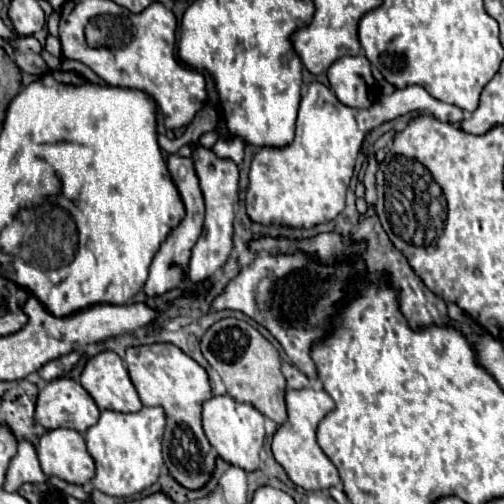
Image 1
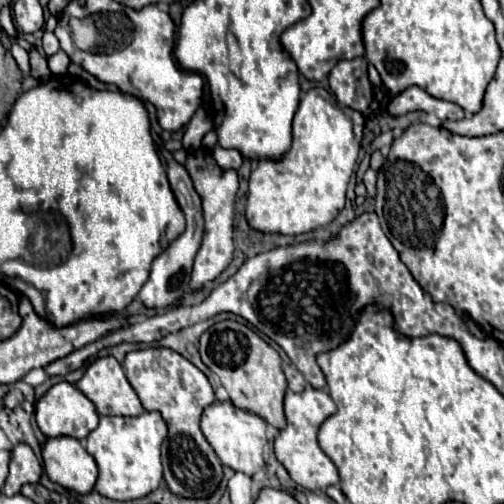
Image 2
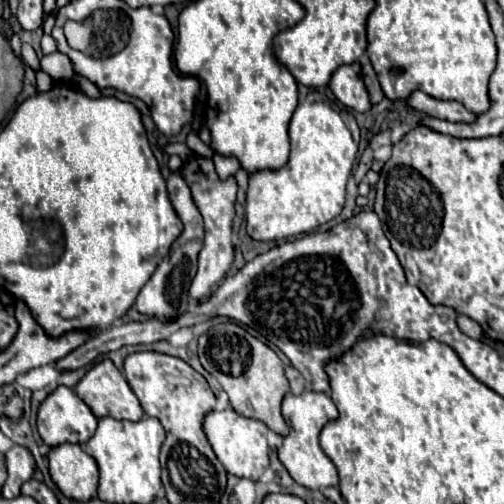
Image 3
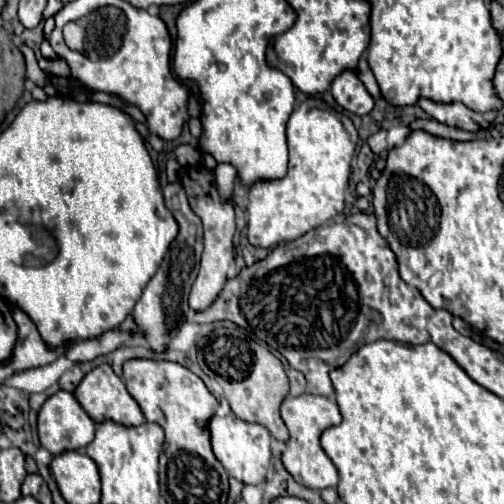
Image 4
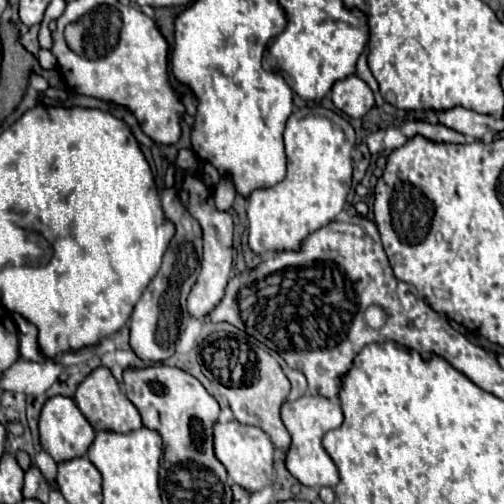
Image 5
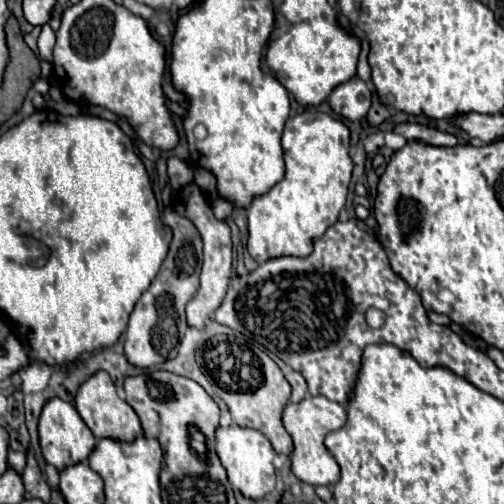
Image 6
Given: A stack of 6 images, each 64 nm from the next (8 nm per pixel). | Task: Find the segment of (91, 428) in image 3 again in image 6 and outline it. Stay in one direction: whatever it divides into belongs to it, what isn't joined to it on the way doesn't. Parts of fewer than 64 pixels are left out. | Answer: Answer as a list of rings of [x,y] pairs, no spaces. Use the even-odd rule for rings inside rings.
[[[52,398],[46,402],[42,416],[39,416],[38,420],[38,435],[44,458],[50,464],[54,464],[58,470],[66,468],[68,464],[76,464],[76,462],[86,460],[88,452],[92,452],[92,448],[96,446],[96,436],[84,424],[78,410],[70,402],[60,400],[60,398]]]

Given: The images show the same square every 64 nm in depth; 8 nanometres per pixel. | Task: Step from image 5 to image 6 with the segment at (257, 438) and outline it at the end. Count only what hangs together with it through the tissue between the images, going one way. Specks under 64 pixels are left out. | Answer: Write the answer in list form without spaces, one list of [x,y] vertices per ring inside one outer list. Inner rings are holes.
[[[228,426],[216,430],[216,452],[222,462],[222,466],[228,472],[228,480],[234,488],[238,488],[246,498],[262,498],[264,494],[272,492],[276,486],[276,468],[272,464],[274,460],[274,448],[270,440],[260,432],[252,428],[242,426]]]

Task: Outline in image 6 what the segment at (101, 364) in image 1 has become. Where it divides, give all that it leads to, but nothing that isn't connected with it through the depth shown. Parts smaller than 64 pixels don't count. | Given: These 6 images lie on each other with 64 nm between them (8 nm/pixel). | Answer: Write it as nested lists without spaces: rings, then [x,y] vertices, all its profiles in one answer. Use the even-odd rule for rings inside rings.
[[[104,370],[94,372],[94,374],[78,388],[74,406],[76,406],[78,414],[82,416],[82,420],[88,424],[88,428],[94,432],[96,438],[112,436],[112,438],[118,438],[118,440],[134,440],[134,438],[142,432],[138,414],[134,412],[134,408],[132,408],[126,400],[122,400],[122,398],[116,394],[116,386],[114,386],[114,382],[110,380],[108,372],[104,372]]]

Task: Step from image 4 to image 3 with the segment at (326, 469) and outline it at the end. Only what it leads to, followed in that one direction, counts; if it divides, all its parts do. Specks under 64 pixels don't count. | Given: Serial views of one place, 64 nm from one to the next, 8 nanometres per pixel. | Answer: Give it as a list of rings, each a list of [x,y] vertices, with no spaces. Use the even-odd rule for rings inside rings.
[[[304,392],[304,394],[286,394],[282,402],[282,414],[288,424],[288,436],[284,436],[282,446],[278,448],[278,458],[284,464],[284,468],[290,472],[290,476],[304,488],[310,490],[324,490],[328,486],[338,486],[338,472],[332,460],[322,452],[318,444],[318,434],[322,426],[338,416],[338,410],[332,402],[332,398],[326,392]]]

